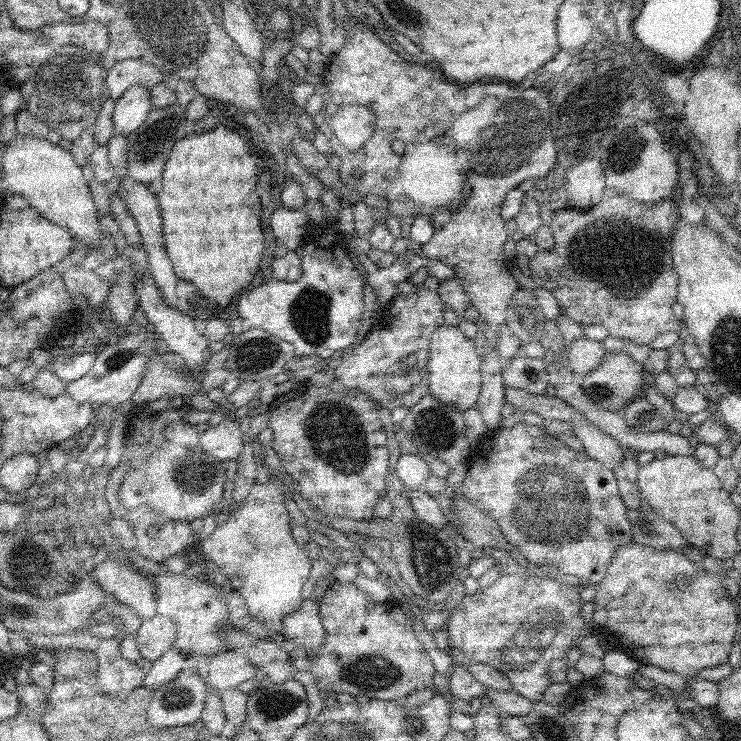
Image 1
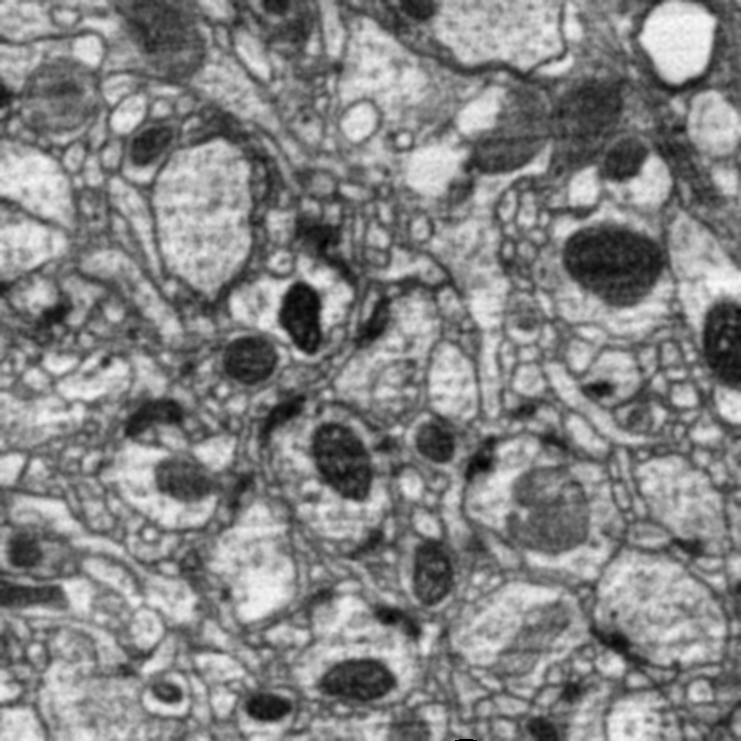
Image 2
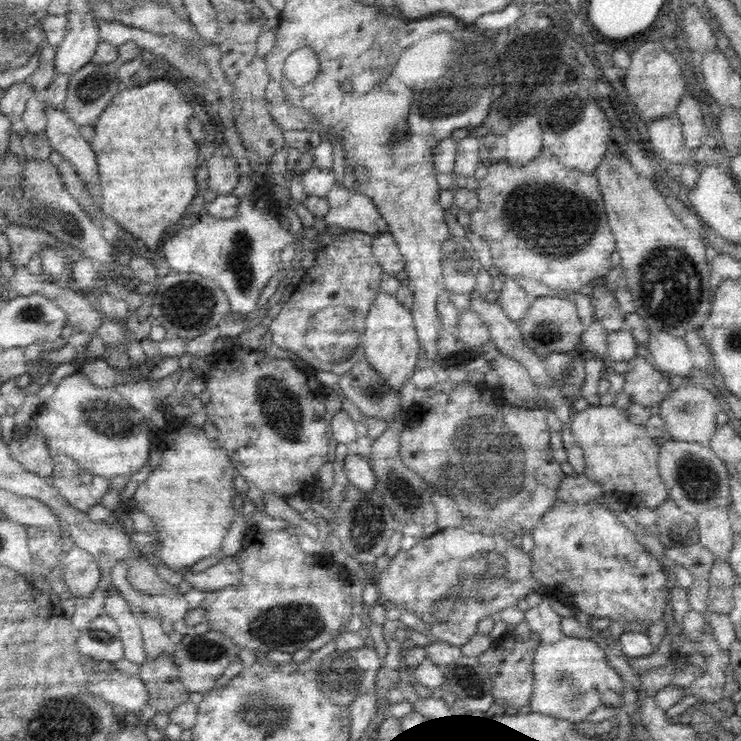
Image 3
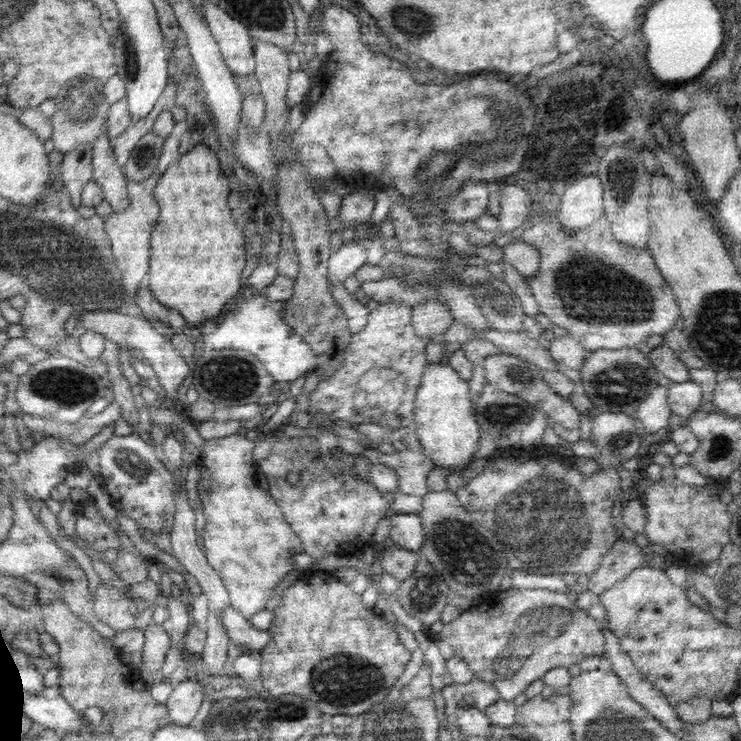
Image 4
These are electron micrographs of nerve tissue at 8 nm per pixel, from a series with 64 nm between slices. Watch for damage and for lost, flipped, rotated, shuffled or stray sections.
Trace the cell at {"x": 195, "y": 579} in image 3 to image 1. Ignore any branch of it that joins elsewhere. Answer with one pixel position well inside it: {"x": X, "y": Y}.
{"x": 306, "y": 629}

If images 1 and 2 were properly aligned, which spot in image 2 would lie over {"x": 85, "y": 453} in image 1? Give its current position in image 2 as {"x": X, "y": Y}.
{"x": 80, "y": 449}

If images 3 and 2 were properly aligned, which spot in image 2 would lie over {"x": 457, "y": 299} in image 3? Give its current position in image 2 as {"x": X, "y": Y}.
{"x": 518, "y": 351}

